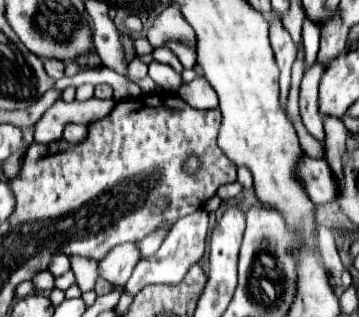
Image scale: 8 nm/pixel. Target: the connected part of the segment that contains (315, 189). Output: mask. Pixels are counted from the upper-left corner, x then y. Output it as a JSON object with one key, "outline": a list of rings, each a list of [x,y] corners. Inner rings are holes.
{"outline":[[[302,156],[298,178],[306,186],[308,196],[314,204],[330,204],[338,200],[338,182],[334,180],[334,174],[324,160]]]}

